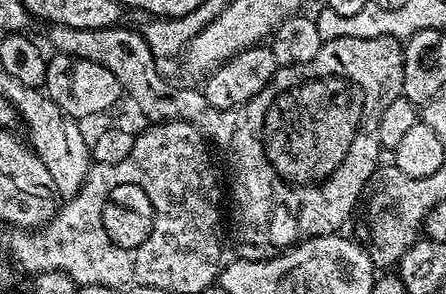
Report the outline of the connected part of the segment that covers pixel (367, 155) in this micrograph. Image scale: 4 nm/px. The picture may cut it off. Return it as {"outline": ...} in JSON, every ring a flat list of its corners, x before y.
{"outline":[[116,25,114,27,106,27,105,29,97,29,96,31,86,31,85,29,69,29,68,27,51,27,49,33,51,33,51,43,55,46,54,50,60,55,73,55,77,59,84,59,85,61,93,61,97,65,105,65,105,69,109,69,109,73,113,73,113,77,117,77,117,81,123,86,124,92,128,96,132,95,135,98,135,103,139,106,139,111,141,114,147,118,146,122,148,124,154,125,156,123,166,123,168,119,183,119,186,123,194,123,200,131,203,132,204,136,213,144,214,150,219,151,221,154,227,158,227,163,231,166,231,171,235,176,231,179,231,215,235,218,235,239,239,242,239,251,238,254,245,259,266,259,268,258,269,253,278,253,286,248,294,247,296,243,310,239,313,235,334,235,340,230,339,227,347,218,351,215,351,210,355,207,355,202,360,202,361,196,364,194,365,188,371,182,371,175,374,174,377,168,377,161,375,161,375,151,380,150,379,146,379,115,385,113,385,109,389,109,389,101,391,99,398,99,402,96,403,93,403,43,398,39,386,39,385,37,337,37,336,39,328,39,322,45,321,49,317,53,317,57,313,57,313,61,305,61,305,65,293,65,292,67,280,67,278,71,275,72,275,75,269,81,269,85,265,89,261,89,261,93,257,93,257,97,253,97,249,101,245,101,241,105,237,105,233,109,217,109,216,107,211,107,209,101,206,97,203,96,202,90,195,89,195,91,182,91,179,87,170,87,165,80,159,76,159,71,154,67,156,64,153,62,153,56,149,45,145,41,142,30,136,29,135,31,131,27,123,27,124,25]]}

